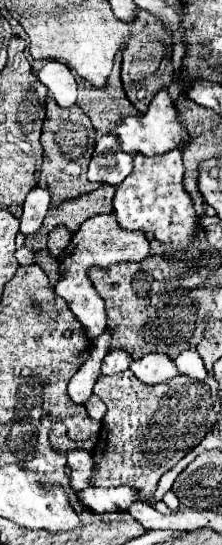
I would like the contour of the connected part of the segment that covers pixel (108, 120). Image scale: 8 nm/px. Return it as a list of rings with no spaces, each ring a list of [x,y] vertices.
[[[122,52],[116,54],[114,70],[108,76],[108,84],[104,88],[94,88],[86,82],[80,82],[78,86],[78,106],[84,110],[84,114],[92,120],[94,128],[104,134],[108,128],[118,124],[122,118],[128,116],[140,116],[140,112],[128,102],[122,82],[120,82],[120,64],[122,64]]]

